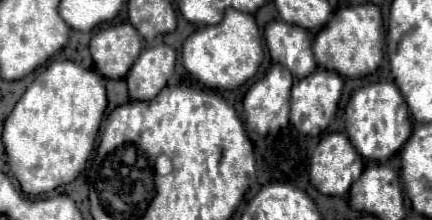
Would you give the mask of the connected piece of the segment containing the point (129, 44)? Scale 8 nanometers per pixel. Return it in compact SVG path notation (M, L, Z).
M130 23L100 29L90 41L90 55L106 79L124 79L142 51L142 37Z

